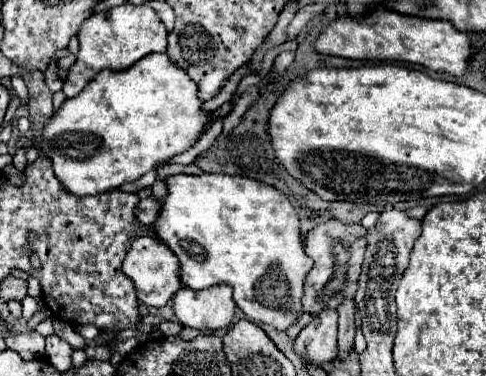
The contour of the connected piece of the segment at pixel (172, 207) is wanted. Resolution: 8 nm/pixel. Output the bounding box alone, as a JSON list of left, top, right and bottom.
[152,172,312,330]

